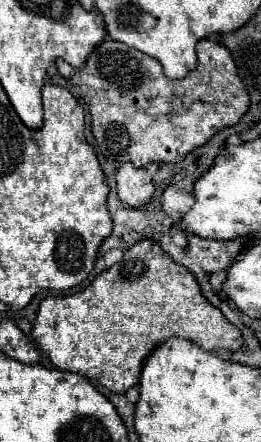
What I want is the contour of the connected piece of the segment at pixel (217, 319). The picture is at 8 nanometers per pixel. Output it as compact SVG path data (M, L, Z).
M144 239L130 247L120 263L100 273L82 293L68 297L46 297L40 303L38 317L32 329L36 347L46 353L58 369L80 373L92 381L100 381L114 393L126 393L130 387L138 385L146 357L162 341L174 335L190 339L206 351L238 351L244 345L242 333L222 315L220 309L206 301L194 275L184 265L172 261L164 253L160 243L152 239Z

